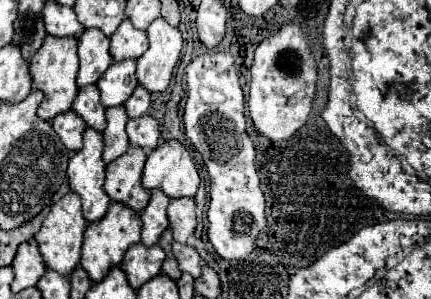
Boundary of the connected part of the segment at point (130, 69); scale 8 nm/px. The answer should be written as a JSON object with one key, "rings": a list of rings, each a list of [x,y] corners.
{"rings":[[[122,60],[110,64],[110,68],[98,82],[100,102],[104,108],[120,106],[132,96],[134,88],[138,86],[134,72],[136,72],[136,60]]]}

